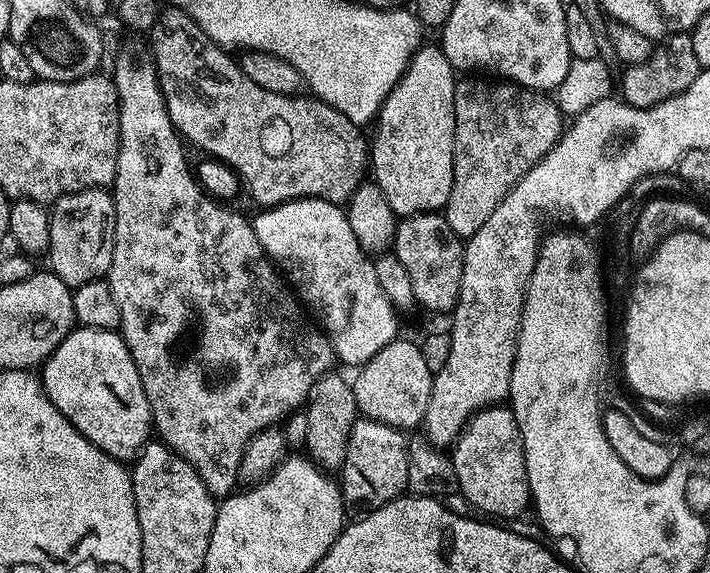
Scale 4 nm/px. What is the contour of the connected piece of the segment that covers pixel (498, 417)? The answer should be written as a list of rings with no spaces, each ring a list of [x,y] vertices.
[[[511,407],[481,408],[456,437],[450,455],[454,474],[458,474],[459,495],[465,496],[477,513],[500,522],[512,522],[508,520],[529,511],[532,491],[526,474],[522,434]]]

